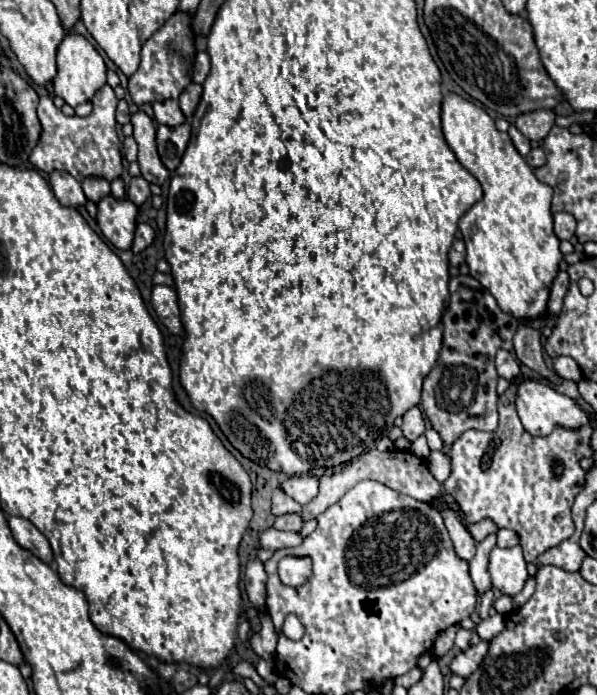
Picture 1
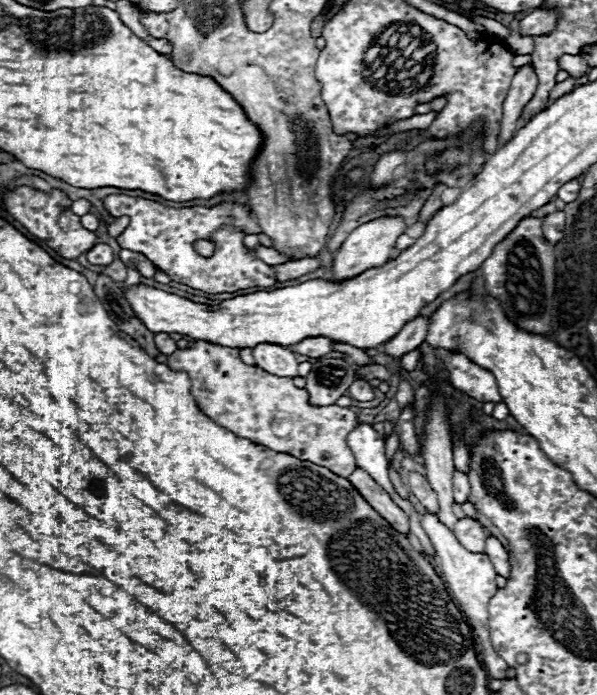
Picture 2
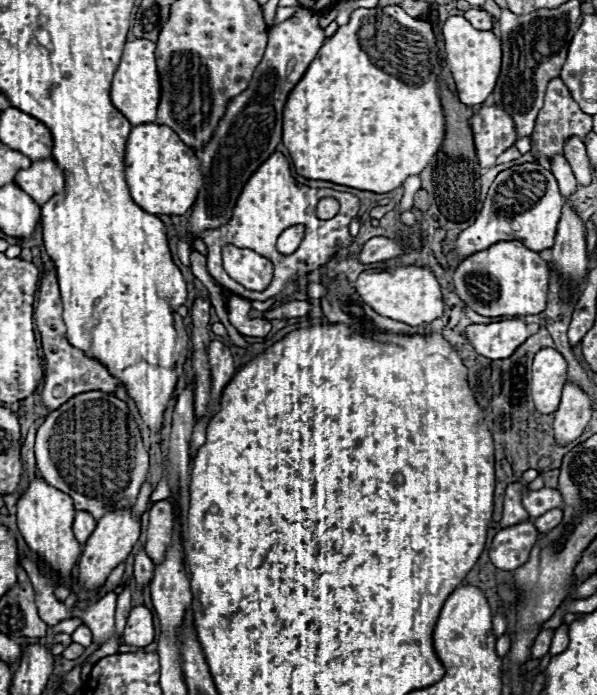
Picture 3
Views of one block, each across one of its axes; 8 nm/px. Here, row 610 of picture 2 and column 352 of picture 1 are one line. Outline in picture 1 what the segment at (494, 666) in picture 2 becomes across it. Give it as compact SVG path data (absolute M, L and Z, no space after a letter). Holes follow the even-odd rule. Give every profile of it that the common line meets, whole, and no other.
M370 448L366 450L364 454L360 454L358 458L338 466L338 468L332 468L328 470L322 478L320 478L320 490L318 490L318 496L314 500L310 500L308 504L302 506L302 518L304 522L320 516L328 506L332 506L334 502L338 502L352 486L356 486L358 482L362 480L376 480L376 482L382 482L386 486L390 486L392 490L400 492L400 494L406 494L406 496L412 496L416 500L422 500L422 502L430 502L432 498L436 498L440 492L442 492L442 486L436 482L436 478L430 474L428 466L424 464L424 460L420 460L418 456L414 456L412 452L408 450L388 450L388 452L378 452L376 448Z

